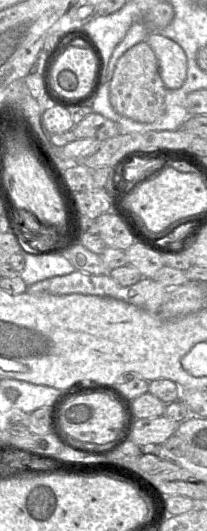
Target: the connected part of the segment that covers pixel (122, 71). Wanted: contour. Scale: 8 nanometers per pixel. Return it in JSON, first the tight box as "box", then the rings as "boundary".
{"box":[109,42,166,123],"boundary":[[[147,42],[134,45],[118,59],[109,91],[111,106],[118,114],[140,123],[155,122],[165,112],[166,94],[157,58]]]}

